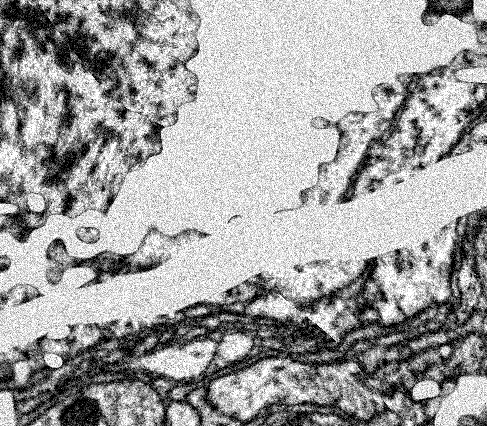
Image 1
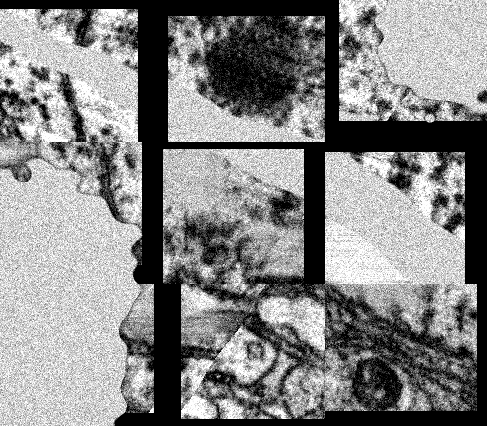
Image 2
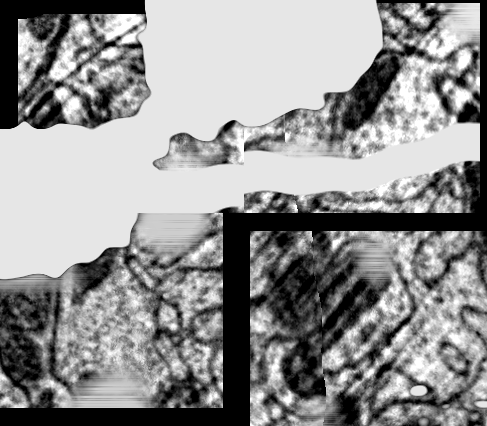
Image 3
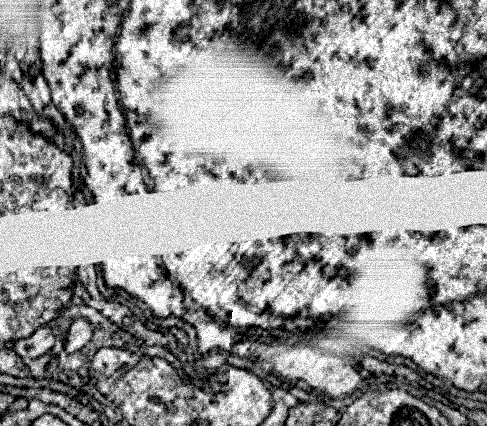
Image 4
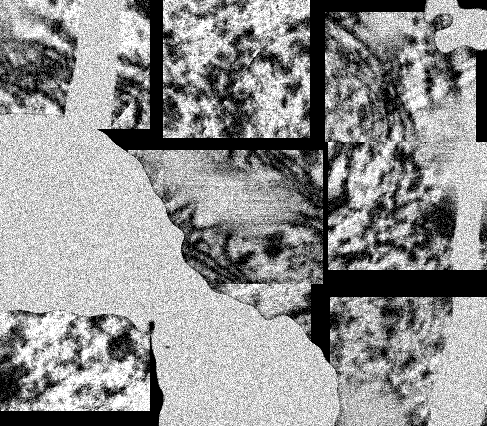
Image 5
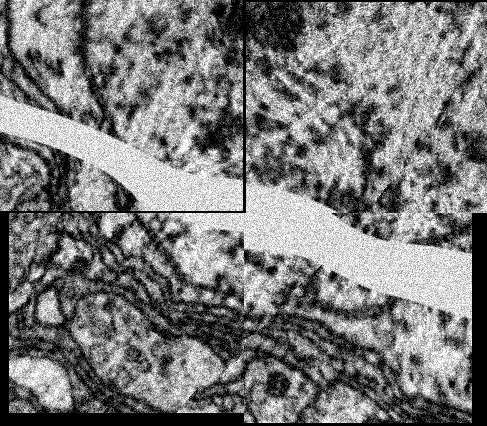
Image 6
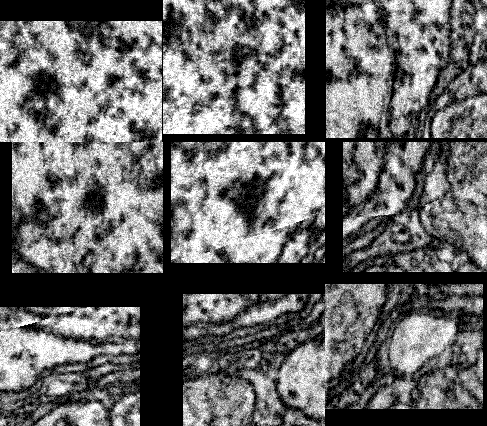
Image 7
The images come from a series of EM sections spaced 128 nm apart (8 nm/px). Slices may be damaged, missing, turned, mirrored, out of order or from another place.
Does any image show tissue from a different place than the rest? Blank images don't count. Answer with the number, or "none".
3

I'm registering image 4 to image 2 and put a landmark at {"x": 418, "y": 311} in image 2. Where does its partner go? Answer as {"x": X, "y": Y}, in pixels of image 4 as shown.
{"x": 452, "y": 356}

